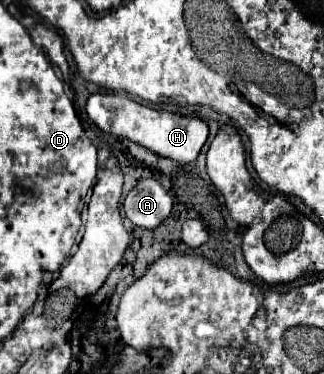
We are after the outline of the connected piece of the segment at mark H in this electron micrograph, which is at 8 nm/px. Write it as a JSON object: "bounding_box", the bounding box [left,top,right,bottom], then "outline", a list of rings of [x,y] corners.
{"bounding_box":[86,93,208,165],"outline":[[[94,93],[86,103],[86,113],[92,123],[96,123],[104,133],[126,137],[146,149],[150,149],[154,155],[160,155],[164,159],[176,161],[180,165],[194,163],[202,145],[208,139],[208,125],[200,121],[198,117],[180,117],[168,111],[156,111],[150,107],[144,107],[128,97],[120,95],[102,95]]]}

